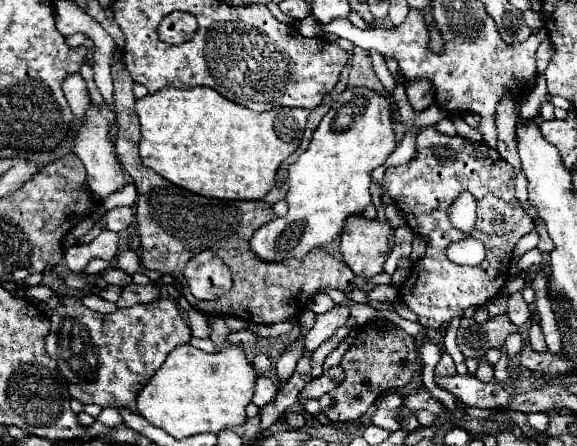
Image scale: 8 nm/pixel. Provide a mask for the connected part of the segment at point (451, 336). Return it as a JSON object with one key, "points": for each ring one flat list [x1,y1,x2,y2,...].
{"points":[[454,318,454,320,450,322,450,326,444,336,444,345,446,352,448,352,454,360,457,373,466,375,468,374,468,370,465,363,465,356,460,351,457,341,457,330,460,326,460,321,461,318]]}

